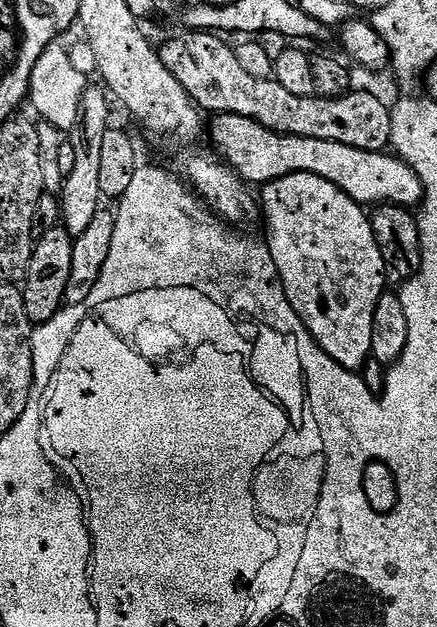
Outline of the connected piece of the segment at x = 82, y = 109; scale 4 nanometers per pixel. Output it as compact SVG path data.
M86 87L83 98L77 107L75 126L71 133L71 143L75 150L75 170L63 177L59 193L61 201L61 224L70 236L76 238L87 230L99 211L103 197L99 190L99 169L101 168L101 147L103 147L103 134L111 127L109 120L109 104L105 101L107 92L104 87Z

